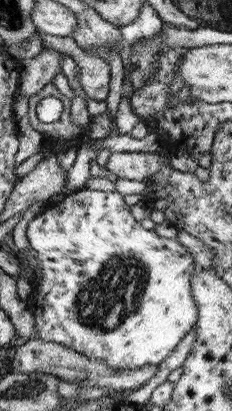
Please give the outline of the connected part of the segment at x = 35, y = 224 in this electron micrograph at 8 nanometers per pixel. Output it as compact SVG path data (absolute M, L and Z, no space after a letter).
M79 189L57 198L50 205L45 206L40 213L34 216L26 226L24 237L28 241L29 249L36 252L32 256L38 262L42 278L37 281L37 286L31 289L30 296L24 300L25 308L32 314L34 325L38 330L36 337L41 340L53 341L65 348L73 349L82 356L96 363L108 364L110 368L136 369L157 365L165 357L168 357L180 340L191 330L197 320L197 307L191 292L191 273L198 268L188 251L176 241L158 237L154 230L144 229L140 222L134 220L130 214L130 206L122 200L122 195L115 191L92 191Z

